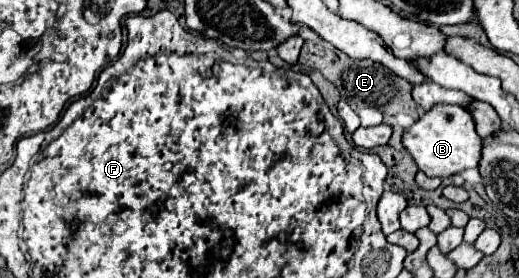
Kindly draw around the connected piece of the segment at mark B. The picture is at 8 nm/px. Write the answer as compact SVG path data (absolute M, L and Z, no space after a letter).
M437 103L429 111L425 111L409 129L403 131L403 145L427 177L449 179L455 173L479 165L483 139L475 131L471 113L467 113L459 105Z

